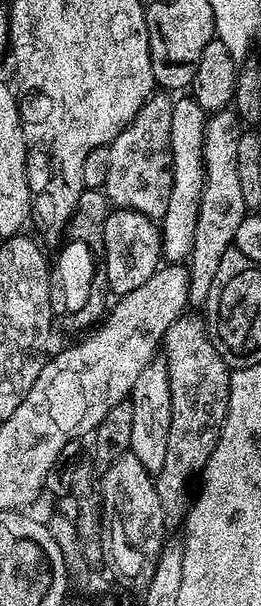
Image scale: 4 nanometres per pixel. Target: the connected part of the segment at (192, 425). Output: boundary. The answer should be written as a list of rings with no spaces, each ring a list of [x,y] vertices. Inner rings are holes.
[[[202,315],[178,316],[163,335],[161,356],[169,376],[171,421],[169,446],[165,449],[165,466],[154,477],[154,482],[157,498],[161,498],[164,521],[168,525],[182,525],[187,519],[187,510],[193,499],[191,476],[198,477],[202,473],[223,434],[231,393],[232,369],[227,367],[221,354],[217,354],[207,333],[206,319]]]

